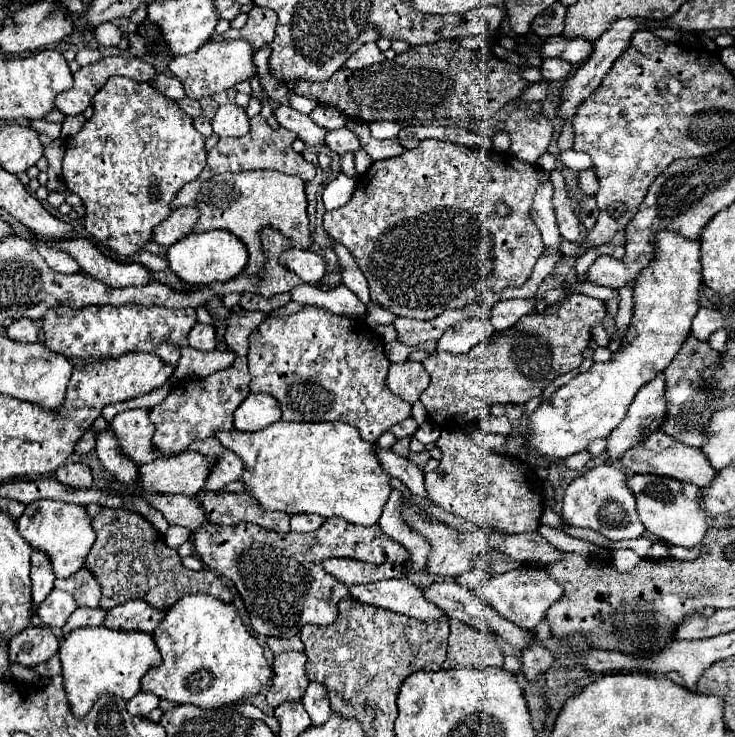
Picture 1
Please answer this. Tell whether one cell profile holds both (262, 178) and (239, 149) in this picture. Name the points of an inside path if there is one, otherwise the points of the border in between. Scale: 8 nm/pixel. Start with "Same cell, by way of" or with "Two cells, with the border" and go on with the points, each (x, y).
Two cells, with the border (193, 205), (202, 184), (207, 179), (211, 179), (211, 177), (221, 173), (270, 169), (300, 177), (306, 184)

